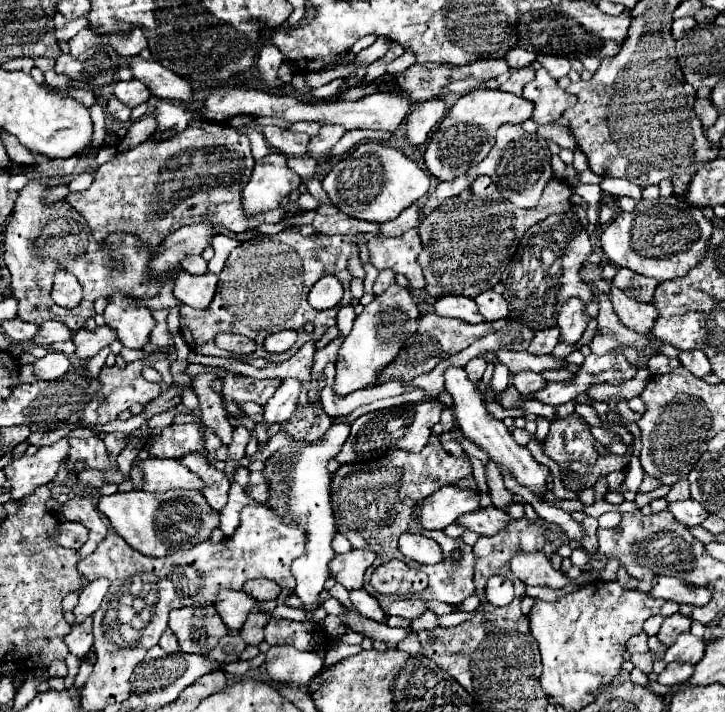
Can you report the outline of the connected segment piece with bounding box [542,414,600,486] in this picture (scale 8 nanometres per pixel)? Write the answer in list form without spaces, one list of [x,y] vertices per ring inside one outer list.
[[[570,414],[562,420],[552,420],[550,432],[542,442],[542,450],[548,458],[552,458],[560,466],[564,486],[570,482],[580,482],[580,476],[568,470],[572,462],[592,464],[600,456],[598,450],[594,448],[590,424],[578,414]]]

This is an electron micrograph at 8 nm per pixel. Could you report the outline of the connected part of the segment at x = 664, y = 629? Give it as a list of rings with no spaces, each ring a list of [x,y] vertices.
[[[672,614],[668,618],[664,618],[662,626],[660,626],[660,632],[658,632],[658,638],[664,646],[672,646],[672,642],[676,642],[676,638],[682,634],[682,632],[688,632],[690,630],[690,618],[688,616],[682,616],[682,614]]]

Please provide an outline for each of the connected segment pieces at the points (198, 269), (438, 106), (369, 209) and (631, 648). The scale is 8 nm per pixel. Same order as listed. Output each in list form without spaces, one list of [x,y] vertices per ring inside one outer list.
[[[188,256],[182,262],[182,270],[190,274],[204,274],[206,272],[206,260],[202,256]]]
[[[428,100],[406,116],[406,136],[412,146],[420,146],[426,142],[428,132],[444,118],[446,104],[442,100]]]
[[[366,142],[336,162],[322,180],[322,186],[340,212],[380,224],[394,220],[404,208],[420,200],[430,188],[430,176],[400,150],[382,142]]]
[[[640,632],[640,634],[632,636],[628,640],[628,644],[626,644],[626,650],[630,654],[634,654],[634,652],[648,652],[648,634],[646,632]]]

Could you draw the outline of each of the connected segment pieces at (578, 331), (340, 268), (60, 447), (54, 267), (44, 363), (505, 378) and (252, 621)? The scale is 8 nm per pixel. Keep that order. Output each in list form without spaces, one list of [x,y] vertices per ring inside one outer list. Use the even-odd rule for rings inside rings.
[[[570,298],[568,302],[562,304],[558,314],[558,328],[560,328],[562,342],[576,344],[582,338],[590,320],[584,310],[586,310],[586,304],[580,302],[580,298]]]
[[[284,228],[278,234],[258,234],[252,240],[242,242],[238,248],[230,252],[226,266],[220,272],[218,288],[210,306],[204,310],[194,310],[190,306],[180,308],[182,338],[198,354],[226,356],[226,354],[220,354],[220,348],[216,348],[214,336],[218,332],[242,334],[256,340],[258,344],[256,352],[252,352],[252,358],[268,358],[268,360],[274,358],[276,362],[288,360],[304,342],[320,340],[322,334],[336,324],[338,308],[352,302],[352,296],[350,296],[352,274],[348,270],[348,258],[354,252],[360,252],[360,244],[356,242],[358,236],[366,236],[366,234],[302,236],[294,228]],[[326,274],[336,274],[340,278],[340,282],[344,284],[344,298],[332,310],[314,310],[306,298],[312,284]],[[306,322],[314,324],[314,332],[312,334],[302,332],[302,338],[298,338],[296,346],[290,348],[286,354],[272,354],[262,348],[266,336],[286,328],[302,330]]]
[[[60,440],[52,446],[38,448],[38,452],[32,456],[24,454],[20,458],[14,458],[4,468],[6,478],[12,482],[12,498],[22,500],[24,496],[32,494],[38,486],[48,484],[56,476],[64,458],[68,456],[68,450],[68,440]]]
[[[30,180],[20,192],[18,200],[14,204],[14,210],[10,214],[10,220],[6,222],[4,232],[4,262],[12,274],[12,294],[18,298],[18,318],[32,324],[42,324],[46,320],[60,320],[70,330],[80,330],[86,318],[92,318],[94,312],[94,300],[102,296],[110,296],[112,292],[120,290],[124,294],[136,296],[136,298],[152,298],[162,290],[162,280],[148,274],[150,262],[152,262],[152,250],[150,246],[142,244],[140,238],[132,234],[116,234],[114,236],[114,256],[120,258],[122,270],[110,268],[106,256],[100,252],[100,244],[96,238],[92,238],[90,226],[84,222],[72,206],[68,206],[66,200],[58,200],[54,204],[46,204],[44,196],[50,192],[48,186],[40,184],[38,180]],[[58,270],[66,270],[74,274],[84,288],[82,302],[72,308],[64,310],[54,304],[50,290],[54,282],[54,274]]]
[[[50,350],[44,358],[34,362],[34,374],[40,380],[56,380],[70,370],[70,360],[64,352]]]
[[[496,364],[494,378],[492,378],[492,382],[490,382],[492,390],[494,390],[494,392],[502,392],[502,390],[508,388],[508,384],[510,384],[510,372],[508,372],[508,368],[506,368],[504,364]]]
[[[252,612],[252,614],[246,618],[246,622],[244,622],[242,630],[240,630],[242,638],[246,640],[246,644],[256,644],[256,646],[258,646],[258,644],[264,640],[262,628],[266,626],[266,622],[268,622],[270,618],[272,618],[272,616],[270,616],[270,614],[264,614],[264,612]]]

